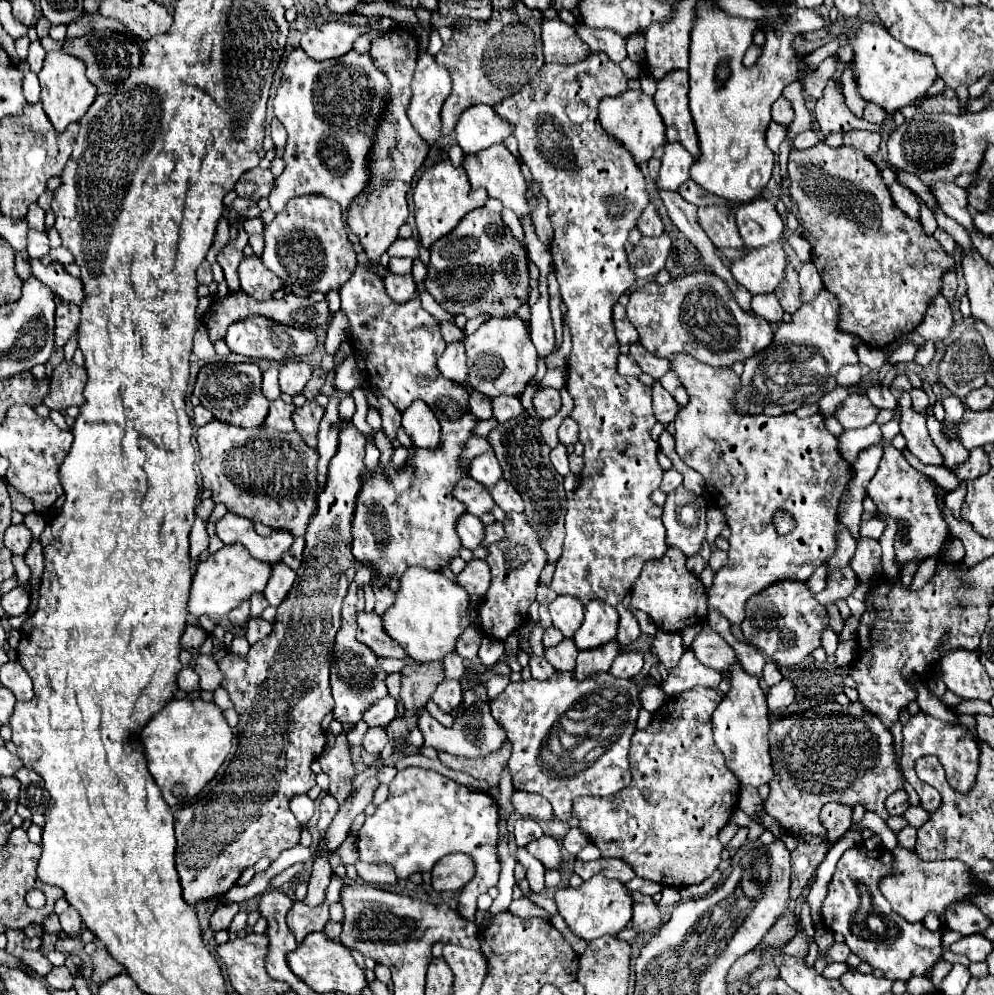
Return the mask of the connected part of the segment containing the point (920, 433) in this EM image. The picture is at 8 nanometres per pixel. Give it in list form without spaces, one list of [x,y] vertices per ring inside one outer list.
[[[907,391],[899,397],[899,411],[901,411],[901,435],[907,439],[907,451],[911,451],[921,463],[931,459],[931,465],[943,465],[943,455],[935,447],[927,425],[925,415],[911,407],[911,397]]]

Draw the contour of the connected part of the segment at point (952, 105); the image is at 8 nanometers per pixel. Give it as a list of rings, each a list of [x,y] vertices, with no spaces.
[[[947,87],[941,95],[927,99],[927,101],[921,105],[921,111],[929,114],[947,113],[958,115],[959,111],[961,111],[961,105],[959,99],[957,99],[957,95],[955,95],[955,91]]]

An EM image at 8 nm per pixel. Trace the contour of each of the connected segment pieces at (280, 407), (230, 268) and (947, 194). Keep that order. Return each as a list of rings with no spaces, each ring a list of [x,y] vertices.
[[[275,399],[275,401],[271,401],[269,415],[267,415],[267,419],[265,419],[263,425],[279,429],[279,431],[293,431],[295,429],[295,425],[291,421],[293,411],[295,411],[293,403],[285,403],[281,399]]]
[[[239,229],[237,239],[233,239],[223,249],[223,253],[219,253],[219,257],[217,257],[219,265],[223,267],[223,273],[225,273],[225,279],[229,283],[229,289],[233,289],[233,291],[237,291],[237,287],[239,287],[237,267],[243,261],[243,249],[245,249],[245,245],[247,245],[247,233],[243,229]]]
[[[945,181],[931,183],[929,189],[935,195],[935,199],[939,201],[939,207],[943,209],[945,215],[953,217],[967,231],[971,231],[975,227],[975,223],[973,223],[967,207],[965,207],[967,205],[967,201],[965,201],[965,189],[957,187],[955,183],[945,183]]]

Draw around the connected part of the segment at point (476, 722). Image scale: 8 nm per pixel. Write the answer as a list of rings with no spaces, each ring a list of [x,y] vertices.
[[[479,701],[473,707],[469,707],[467,711],[459,713],[455,723],[451,727],[443,727],[435,717],[431,717],[425,709],[421,709],[417,713],[417,727],[419,731],[425,735],[425,745],[437,749],[437,751],[447,751],[451,755],[459,755],[459,757],[481,757],[481,755],[489,755],[489,751],[497,751],[497,747],[501,747],[501,743],[505,741],[505,731],[501,731],[501,727],[497,727],[497,721],[493,719],[487,701]]]

